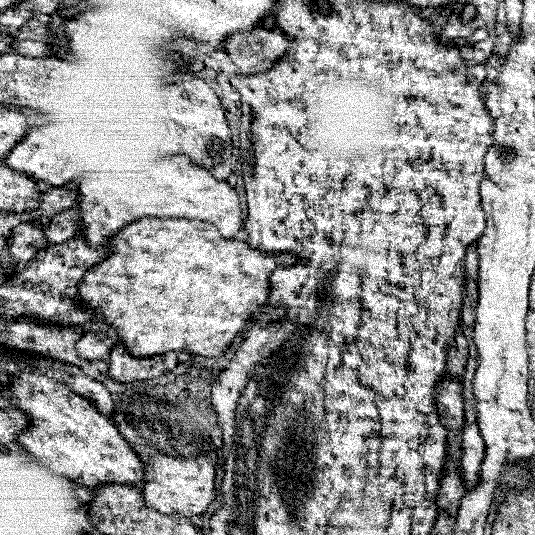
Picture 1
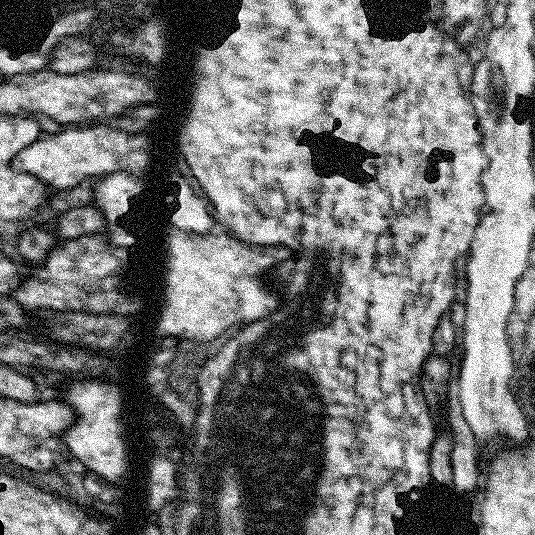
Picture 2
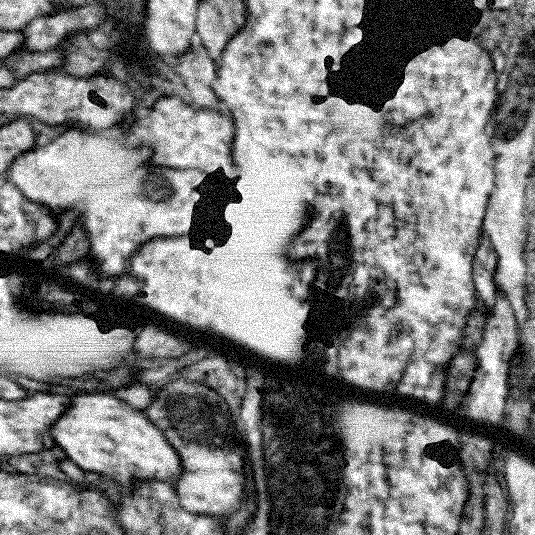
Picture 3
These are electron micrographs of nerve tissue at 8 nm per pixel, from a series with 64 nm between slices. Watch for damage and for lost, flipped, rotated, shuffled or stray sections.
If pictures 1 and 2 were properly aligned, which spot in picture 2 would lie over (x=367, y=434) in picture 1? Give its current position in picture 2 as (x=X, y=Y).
(x=362, y=416)

